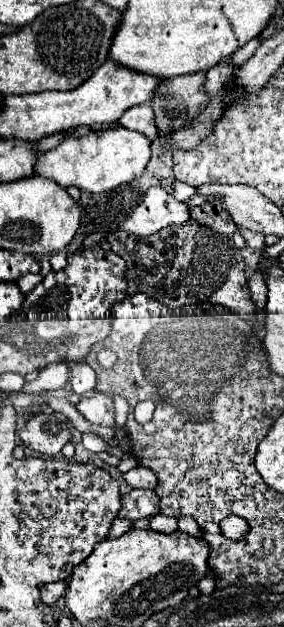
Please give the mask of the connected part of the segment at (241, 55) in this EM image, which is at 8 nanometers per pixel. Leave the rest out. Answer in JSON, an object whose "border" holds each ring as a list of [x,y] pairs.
{"border":[[[259,38],[257,40],[251,40],[247,46],[243,46],[243,48],[239,48],[237,52],[235,52],[235,56],[231,56],[229,58],[229,62],[233,64],[233,66],[239,66],[239,64],[243,64],[243,62],[247,62],[247,58],[257,50],[257,46],[259,46]]]}

